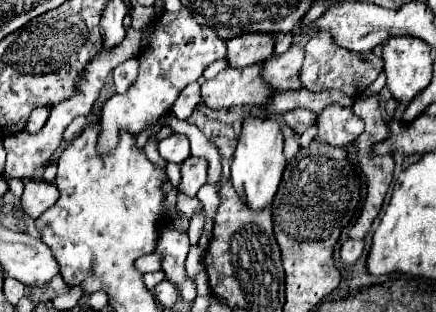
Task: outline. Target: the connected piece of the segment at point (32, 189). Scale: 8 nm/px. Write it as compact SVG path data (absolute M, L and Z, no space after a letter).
M23 179L25 191L21 197L21 207L25 217L37 219L41 217L59 197L59 191L55 185L37 181L37 179Z

